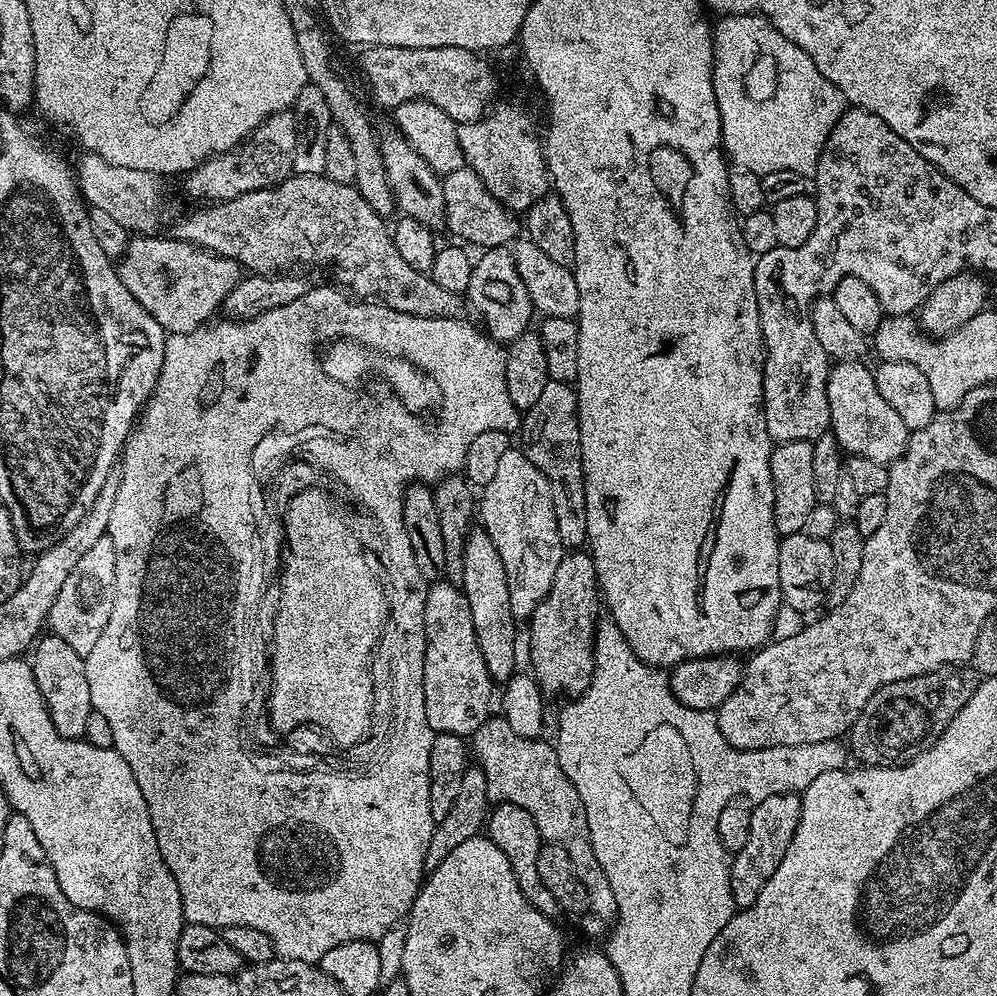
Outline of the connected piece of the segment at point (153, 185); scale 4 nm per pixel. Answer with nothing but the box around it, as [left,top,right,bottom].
[74,153,164,234]

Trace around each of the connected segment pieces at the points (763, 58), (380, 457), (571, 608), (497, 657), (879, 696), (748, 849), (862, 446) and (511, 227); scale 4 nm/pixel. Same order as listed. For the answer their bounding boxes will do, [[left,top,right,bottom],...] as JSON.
[[712,14,846,177],[84,286,522,964],[528,550,602,694],[462,527,518,682],[850,666,981,768],[730,792,800,909],[828,360,910,464],[443,167,522,250]]

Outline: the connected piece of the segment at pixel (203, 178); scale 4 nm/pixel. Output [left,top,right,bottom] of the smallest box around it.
[183,111,296,202]

